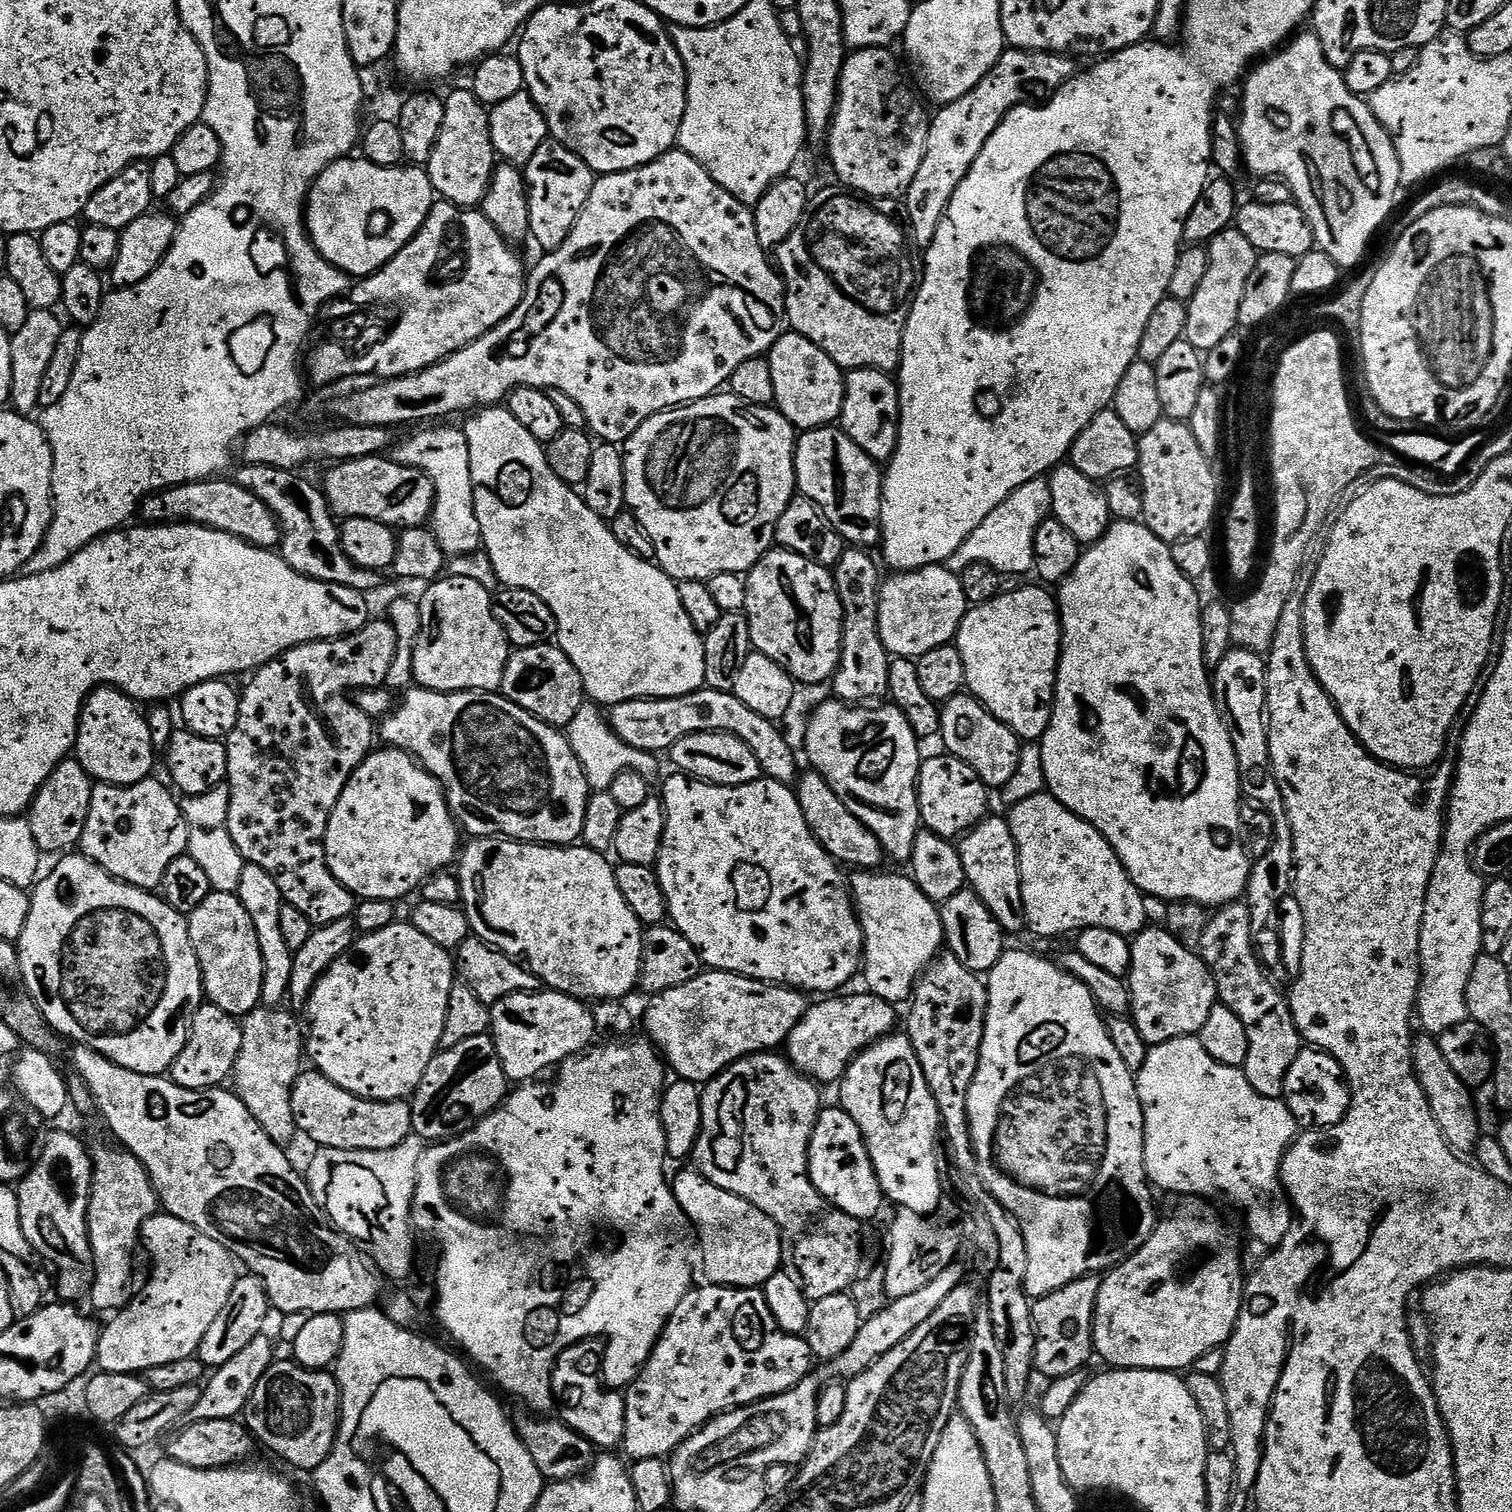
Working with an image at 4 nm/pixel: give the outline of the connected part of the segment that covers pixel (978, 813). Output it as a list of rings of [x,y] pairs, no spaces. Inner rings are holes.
[[[941,754],[923,761],[920,766],[920,781],[916,783],[918,806],[920,807],[920,823],[925,829],[942,838],[955,841],[965,836],[969,830],[989,815],[987,784],[966,766],[957,756]]]

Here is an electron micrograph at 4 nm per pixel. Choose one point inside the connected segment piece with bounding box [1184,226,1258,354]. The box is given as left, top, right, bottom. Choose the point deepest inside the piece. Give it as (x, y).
(1213, 313)

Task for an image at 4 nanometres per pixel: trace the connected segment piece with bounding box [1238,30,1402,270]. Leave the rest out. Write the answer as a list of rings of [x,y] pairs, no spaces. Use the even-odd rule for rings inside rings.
[[[1301,31],[1299,34],[1293,35],[1287,41],[1286,46],[1271,53],[1267,58],[1261,59],[1247,73],[1246,79],[1242,84],[1244,94],[1242,93],[1239,97],[1238,127],[1240,129],[1240,145],[1244,151],[1245,169],[1251,175],[1253,172],[1253,177],[1256,178],[1275,176],[1277,180],[1285,180],[1292,191],[1293,201],[1303,210],[1310,222],[1319,251],[1330,254],[1330,258],[1334,258],[1334,262],[1340,269],[1348,270],[1348,268],[1354,267],[1363,258],[1364,251],[1367,250],[1368,243],[1372,240],[1372,235],[1383,226],[1384,219],[1391,214],[1392,207],[1396,204],[1396,191],[1401,191],[1402,188],[1400,182],[1400,163],[1398,162],[1398,154],[1396,153],[1392,136],[1381,126],[1378,118],[1374,118],[1372,107],[1368,104],[1367,99],[1354,95],[1348,89],[1344,81],[1343,71],[1335,68],[1328,61],[1326,54],[1322,50],[1322,42],[1316,37],[1315,31],[1307,31]]]

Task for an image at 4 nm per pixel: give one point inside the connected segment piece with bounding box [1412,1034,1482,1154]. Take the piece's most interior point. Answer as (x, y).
(1450, 1100)

